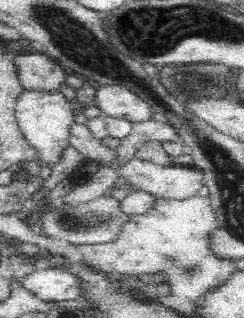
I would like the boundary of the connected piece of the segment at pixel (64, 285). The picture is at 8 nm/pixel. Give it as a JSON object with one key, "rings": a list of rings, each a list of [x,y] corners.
{"rings":[[[37,268],[17,280],[22,287],[36,298],[50,302],[79,299],[76,292],[76,279],[62,269]]]}

